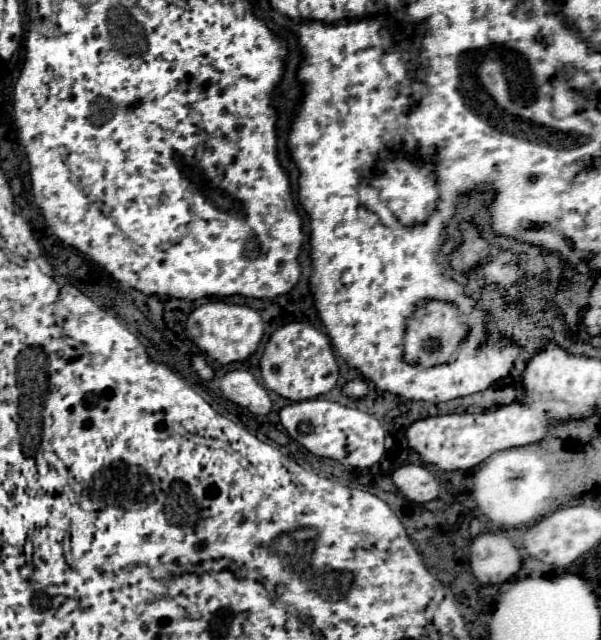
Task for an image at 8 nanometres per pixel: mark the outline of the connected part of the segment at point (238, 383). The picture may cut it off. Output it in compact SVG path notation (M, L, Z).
M231 370L221 378L221 392L231 402L247 408L253 414L267 414L271 410L271 398L267 390L245 370Z

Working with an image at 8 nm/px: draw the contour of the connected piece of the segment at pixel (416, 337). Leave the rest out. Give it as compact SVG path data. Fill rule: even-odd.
M427 302L425 306L417 308L415 314L407 320L407 334L405 334L405 358L413 364L423 368L445 364L453 358L457 346L465 338L465 324L461 314L455 306L445 302Z

